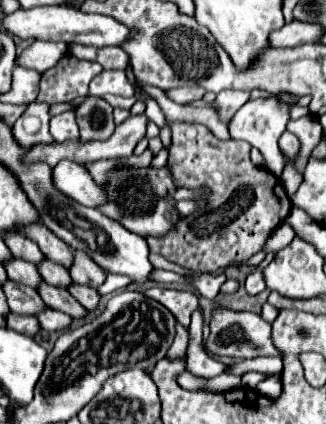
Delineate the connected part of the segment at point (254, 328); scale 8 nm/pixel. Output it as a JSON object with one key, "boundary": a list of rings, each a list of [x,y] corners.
{"boundary":[[[215,310],[211,320],[211,334],[205,342],[207,350],[217,356],[231,358],[257,358],[257,356],[281,356],[271,340],[271,324],[253,312],[233,312],[233,310]]]}

